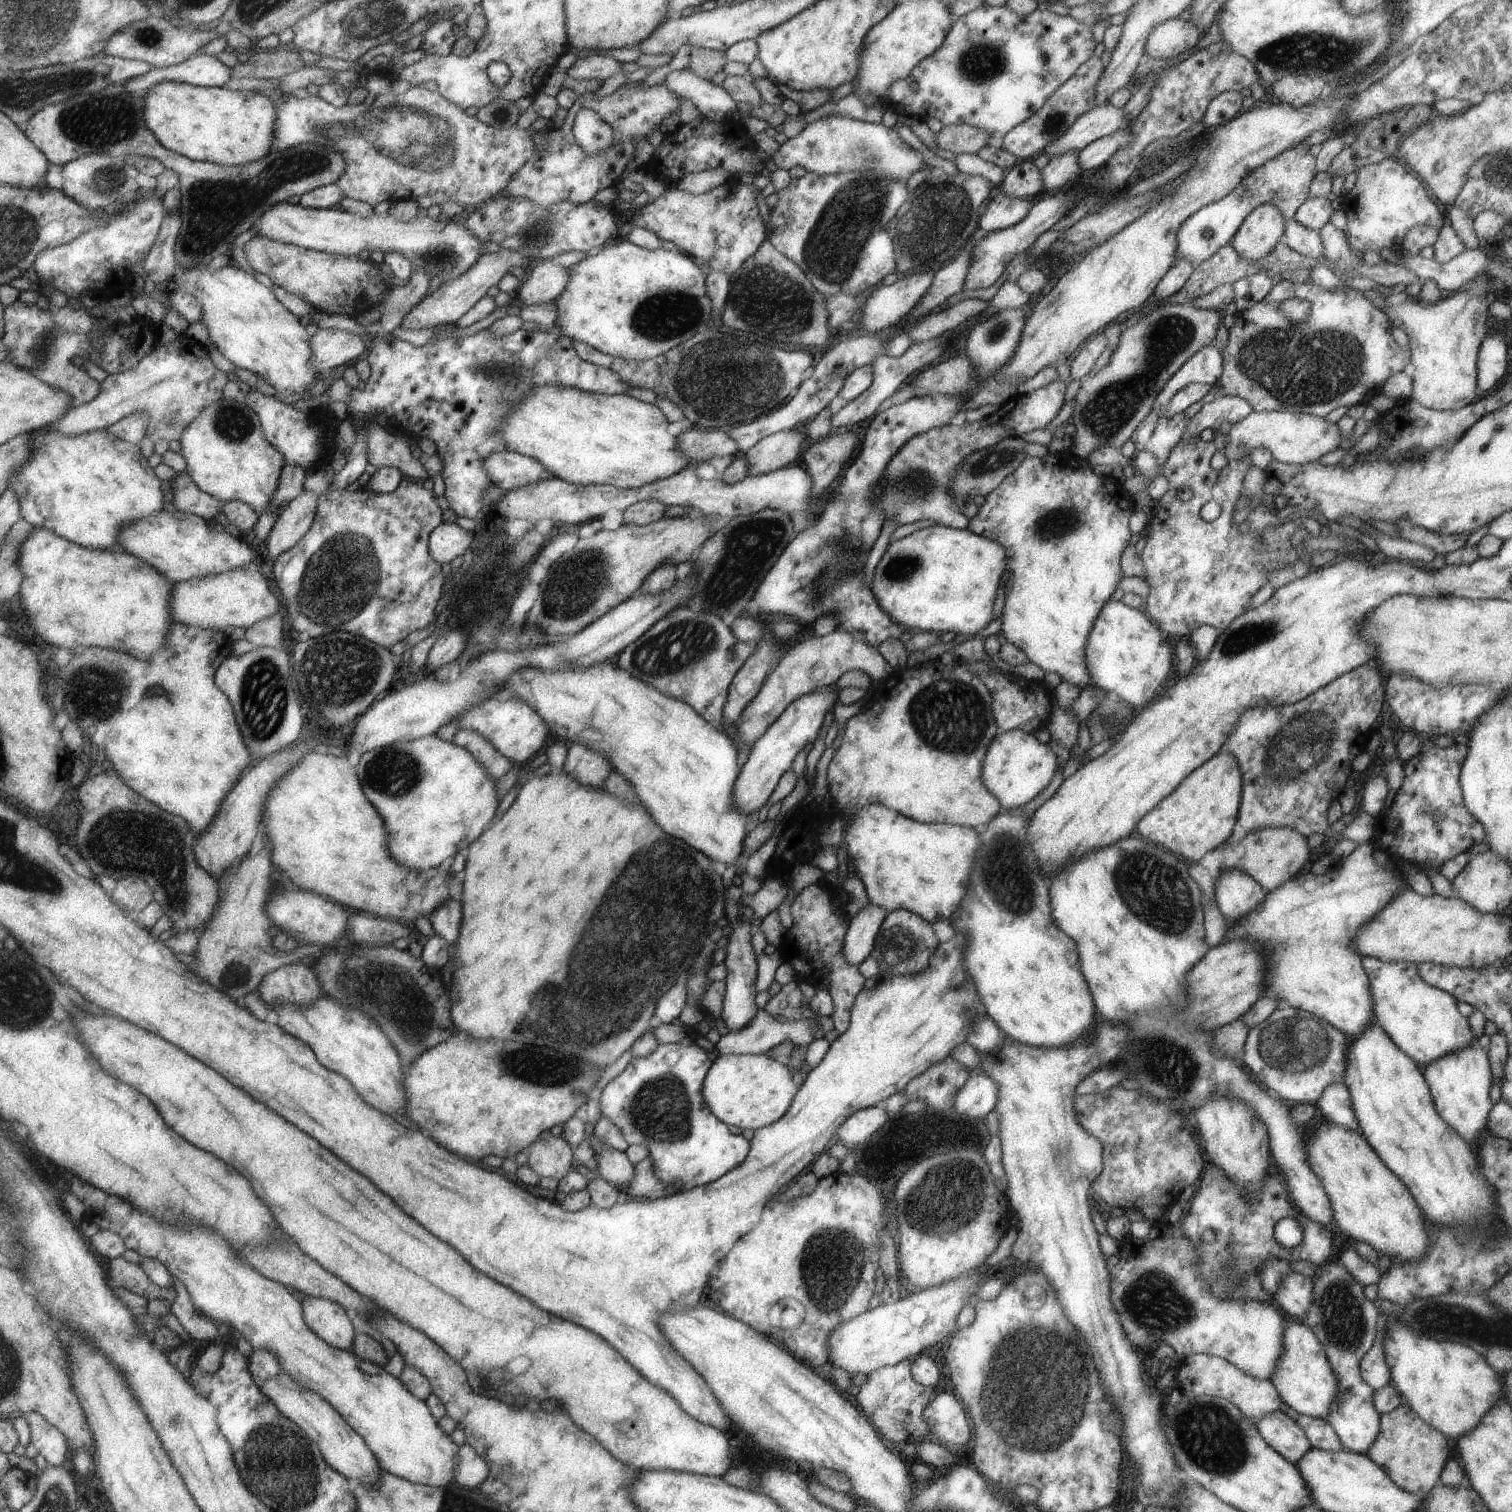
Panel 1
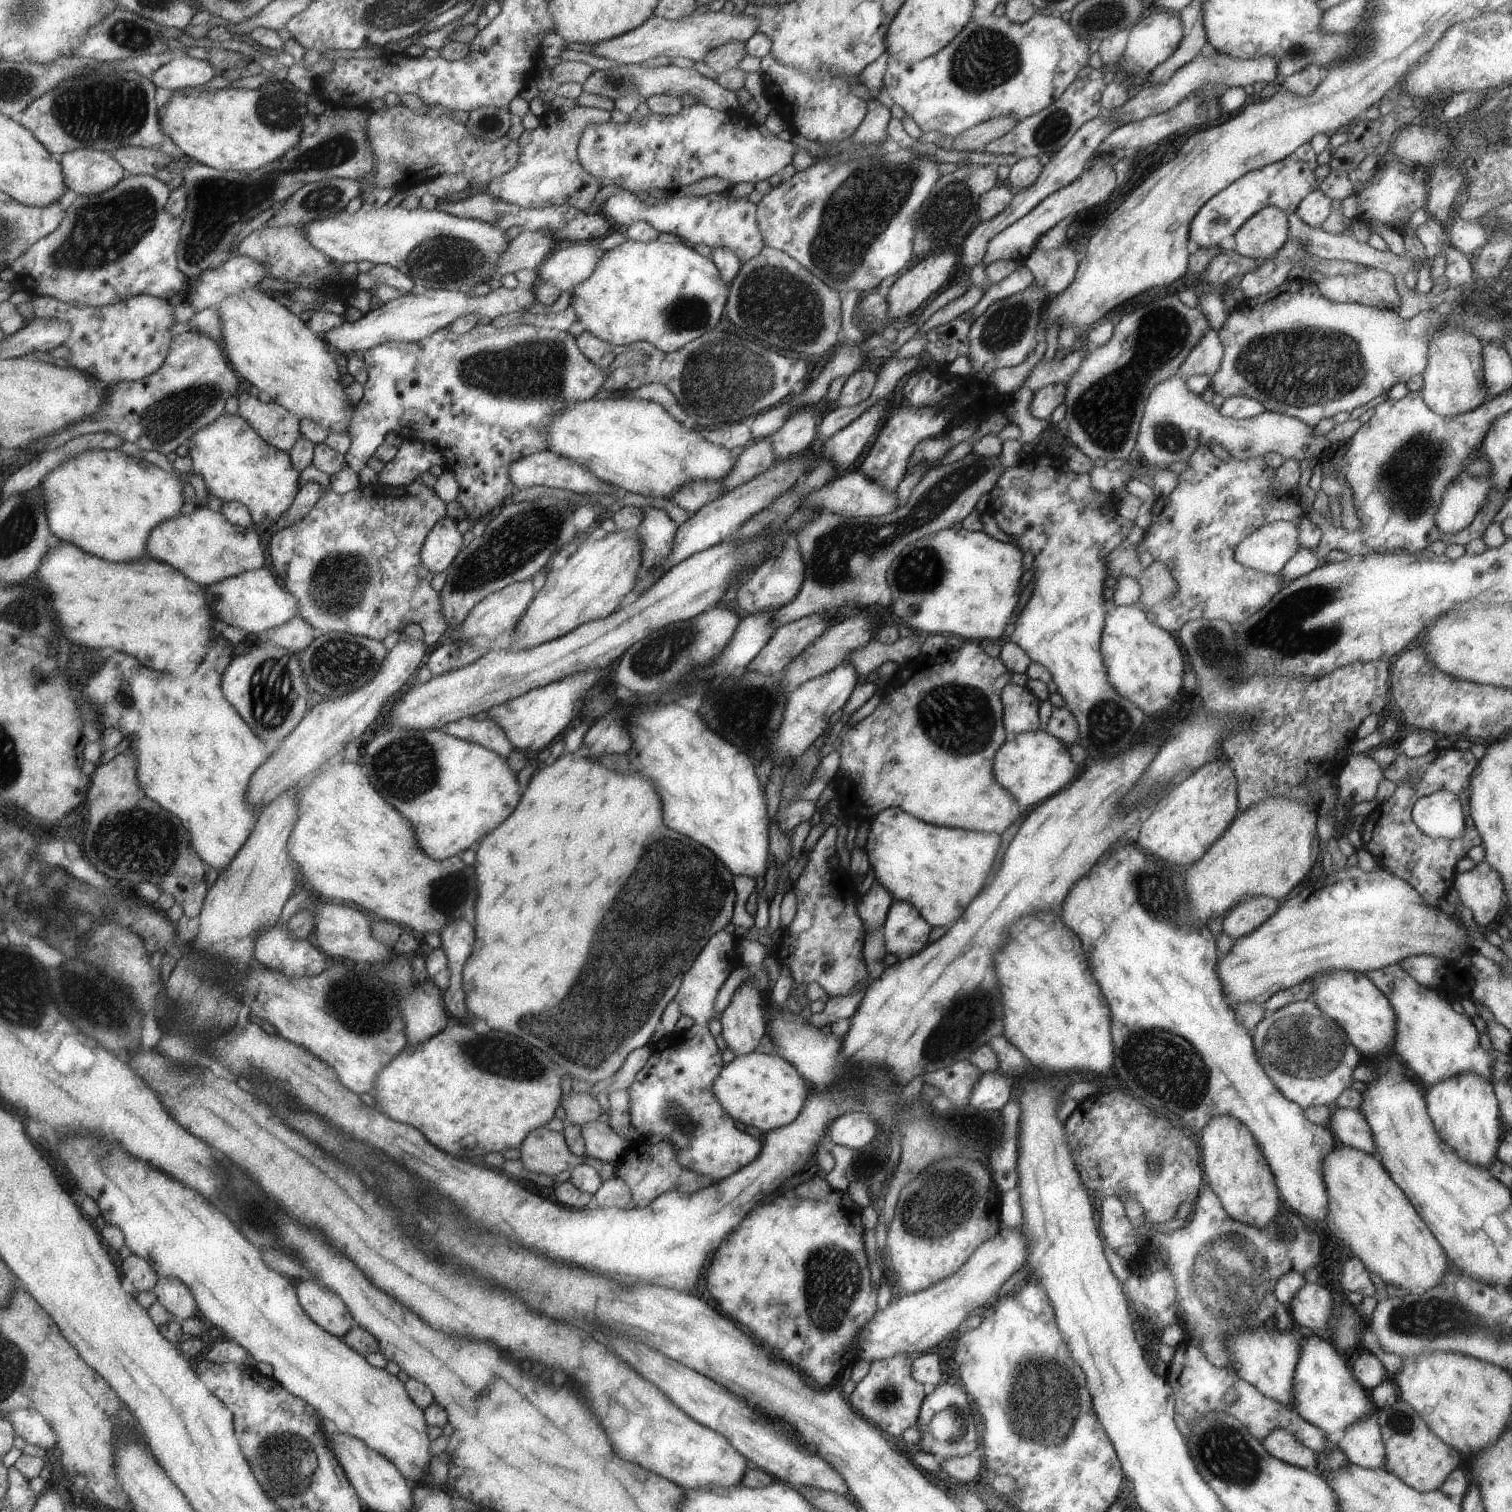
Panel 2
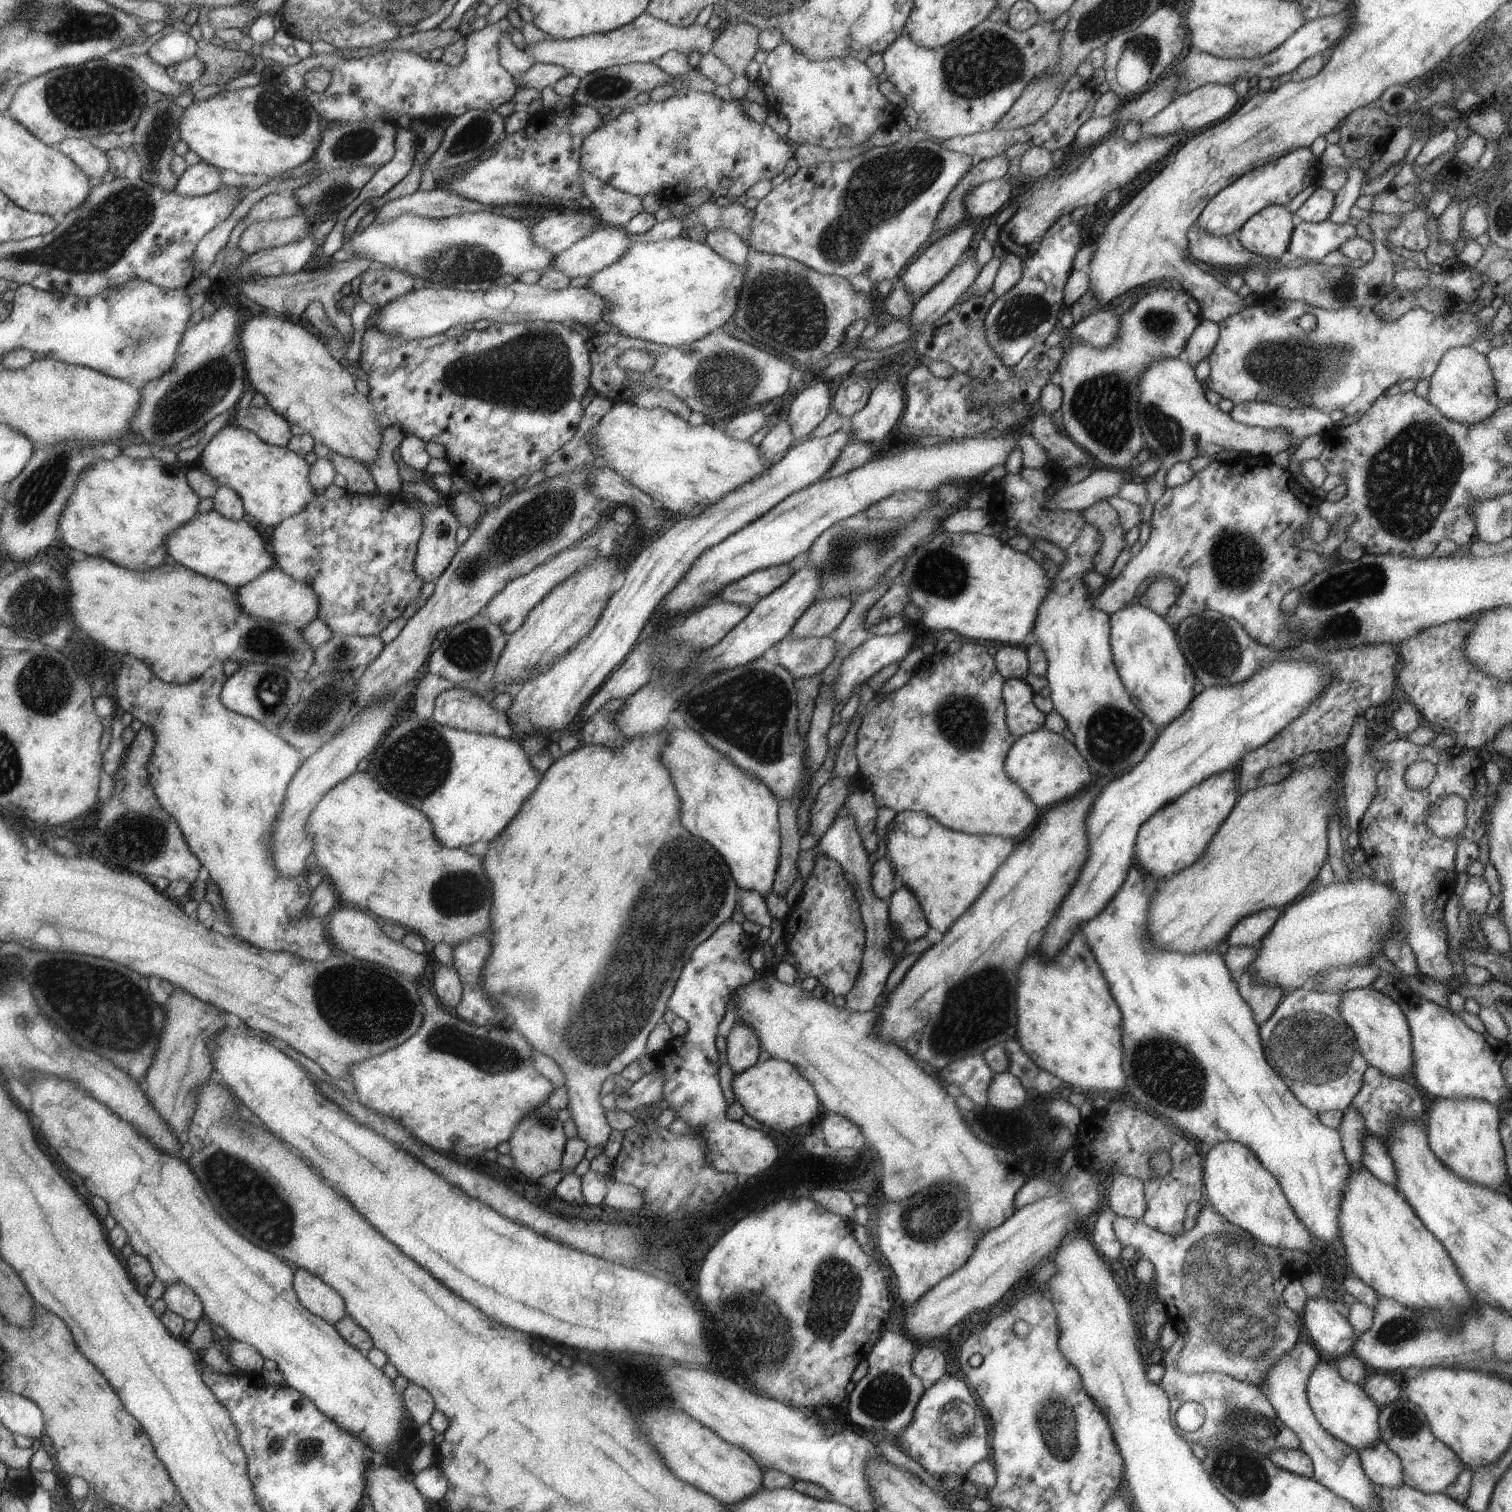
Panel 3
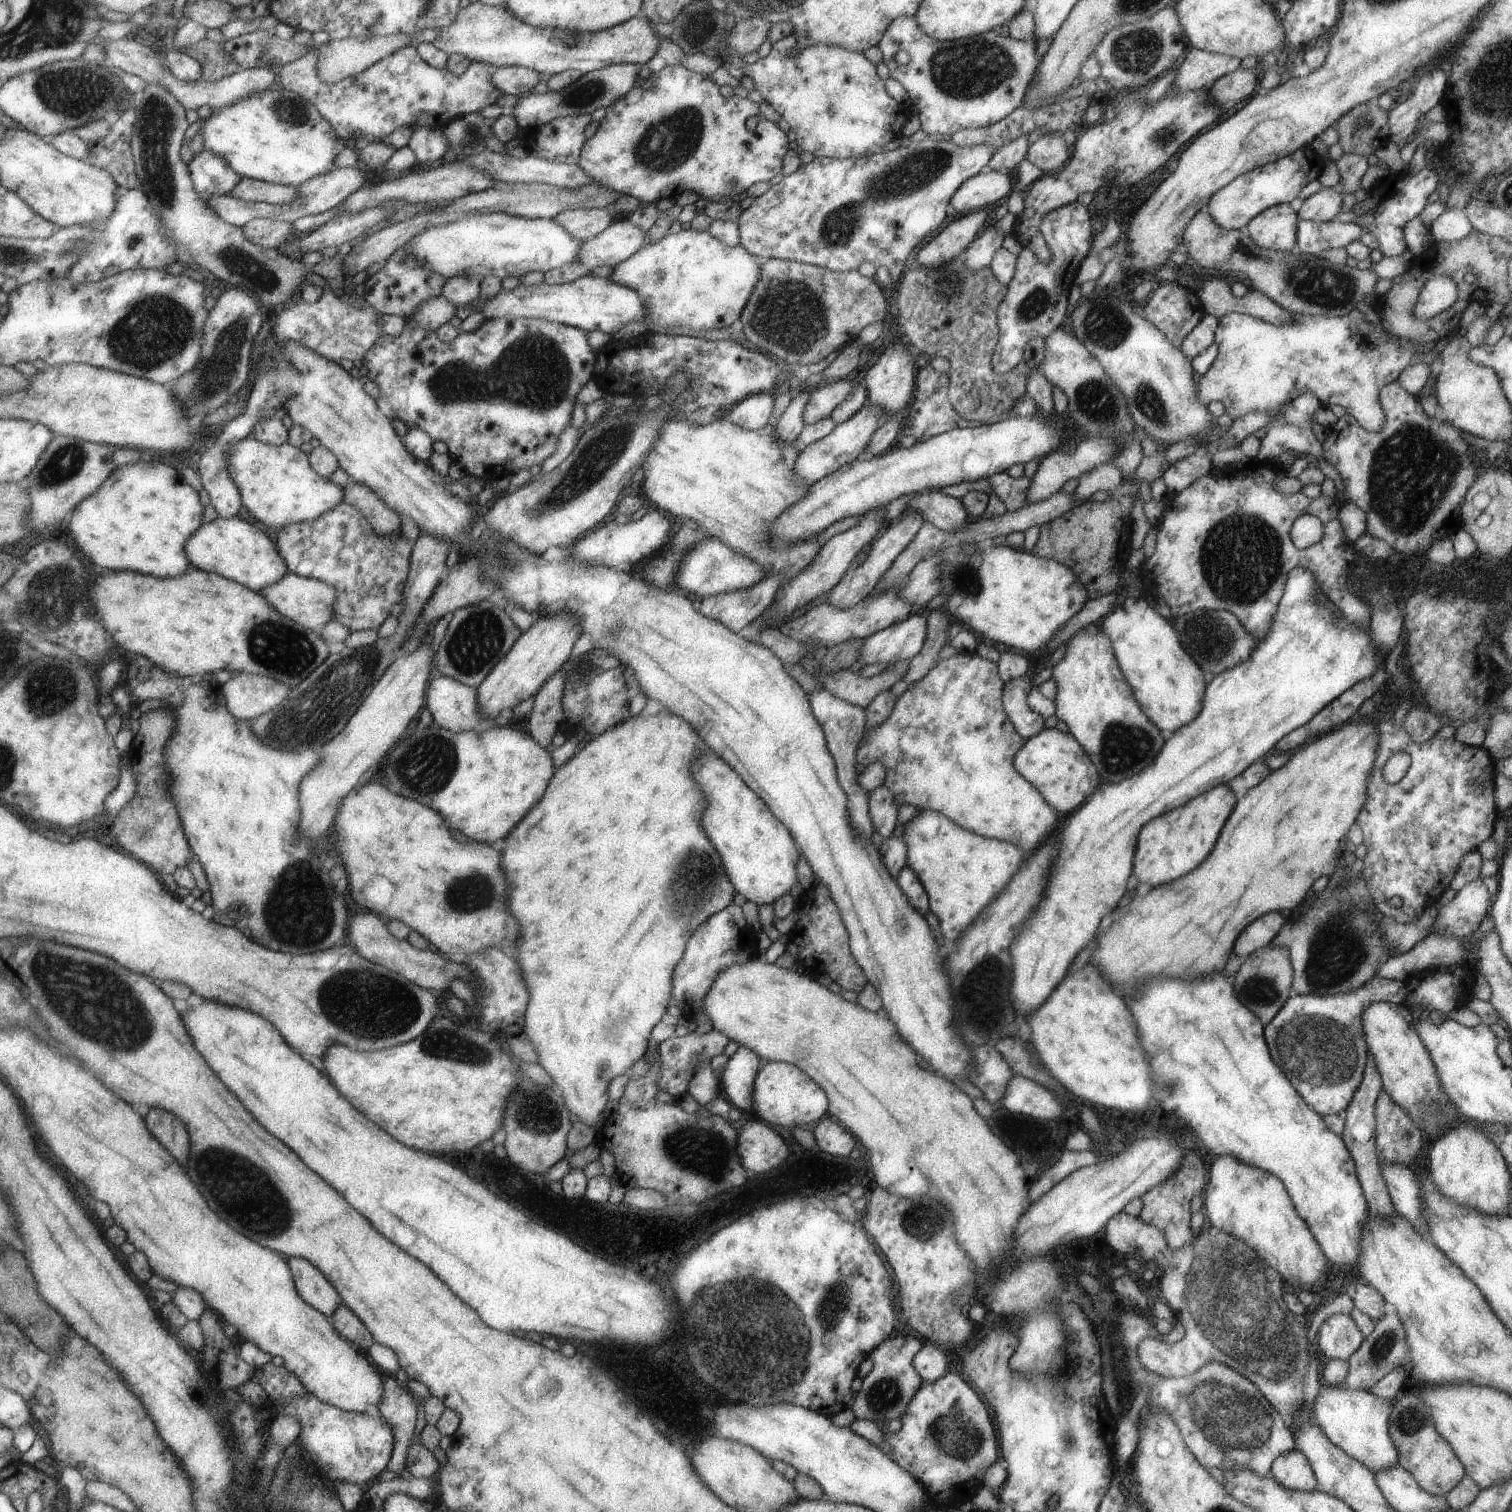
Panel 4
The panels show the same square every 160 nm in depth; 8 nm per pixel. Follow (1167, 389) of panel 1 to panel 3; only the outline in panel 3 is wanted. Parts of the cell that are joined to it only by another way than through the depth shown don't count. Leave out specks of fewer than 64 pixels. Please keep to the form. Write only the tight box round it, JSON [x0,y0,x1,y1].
[1182,318,1218,367]

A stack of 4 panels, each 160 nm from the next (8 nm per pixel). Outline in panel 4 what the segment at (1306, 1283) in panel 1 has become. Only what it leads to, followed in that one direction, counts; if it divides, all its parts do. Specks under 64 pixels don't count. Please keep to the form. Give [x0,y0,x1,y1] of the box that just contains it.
[1313,1313,1363,1361]

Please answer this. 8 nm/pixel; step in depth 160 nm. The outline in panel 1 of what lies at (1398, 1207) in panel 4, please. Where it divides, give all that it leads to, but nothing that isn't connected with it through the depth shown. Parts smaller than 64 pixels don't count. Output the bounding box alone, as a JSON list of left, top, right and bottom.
[1315,1081,1360,1133]

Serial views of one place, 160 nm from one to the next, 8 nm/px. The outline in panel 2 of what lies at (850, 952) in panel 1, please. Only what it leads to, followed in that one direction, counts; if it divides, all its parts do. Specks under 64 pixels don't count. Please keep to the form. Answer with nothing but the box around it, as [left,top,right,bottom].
[856,880,892,936]

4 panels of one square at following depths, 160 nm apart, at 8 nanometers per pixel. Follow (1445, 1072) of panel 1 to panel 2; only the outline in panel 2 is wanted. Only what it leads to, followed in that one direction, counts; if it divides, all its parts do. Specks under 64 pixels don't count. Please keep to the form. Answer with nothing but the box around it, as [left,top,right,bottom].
[1424,1072,1504,1168]

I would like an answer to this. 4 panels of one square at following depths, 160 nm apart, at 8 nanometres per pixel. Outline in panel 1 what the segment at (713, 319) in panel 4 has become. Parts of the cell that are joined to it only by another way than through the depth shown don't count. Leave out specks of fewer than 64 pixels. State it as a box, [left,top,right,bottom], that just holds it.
[552,241,710,361]

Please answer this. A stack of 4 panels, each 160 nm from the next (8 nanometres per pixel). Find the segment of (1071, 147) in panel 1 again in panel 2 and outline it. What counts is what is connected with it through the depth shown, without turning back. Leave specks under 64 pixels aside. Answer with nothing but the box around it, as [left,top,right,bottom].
[1097,53,1276,127]

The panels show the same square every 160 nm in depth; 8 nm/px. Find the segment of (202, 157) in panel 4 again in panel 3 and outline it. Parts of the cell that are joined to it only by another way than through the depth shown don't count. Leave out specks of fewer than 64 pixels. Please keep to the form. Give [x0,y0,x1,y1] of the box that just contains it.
[176,160,223,198]

